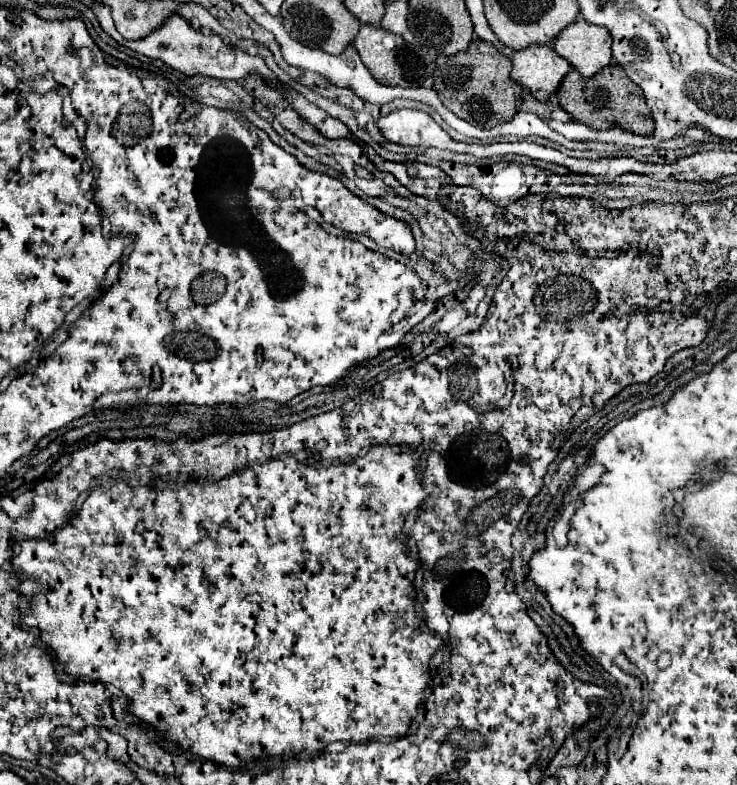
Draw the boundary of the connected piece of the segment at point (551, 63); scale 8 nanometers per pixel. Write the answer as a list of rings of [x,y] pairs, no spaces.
[[[530,45],[528,49],[514,51],[510,75],[538,101],[548,101],[560,89],[560,81],[570,69],[570,63],[550,45]]]

